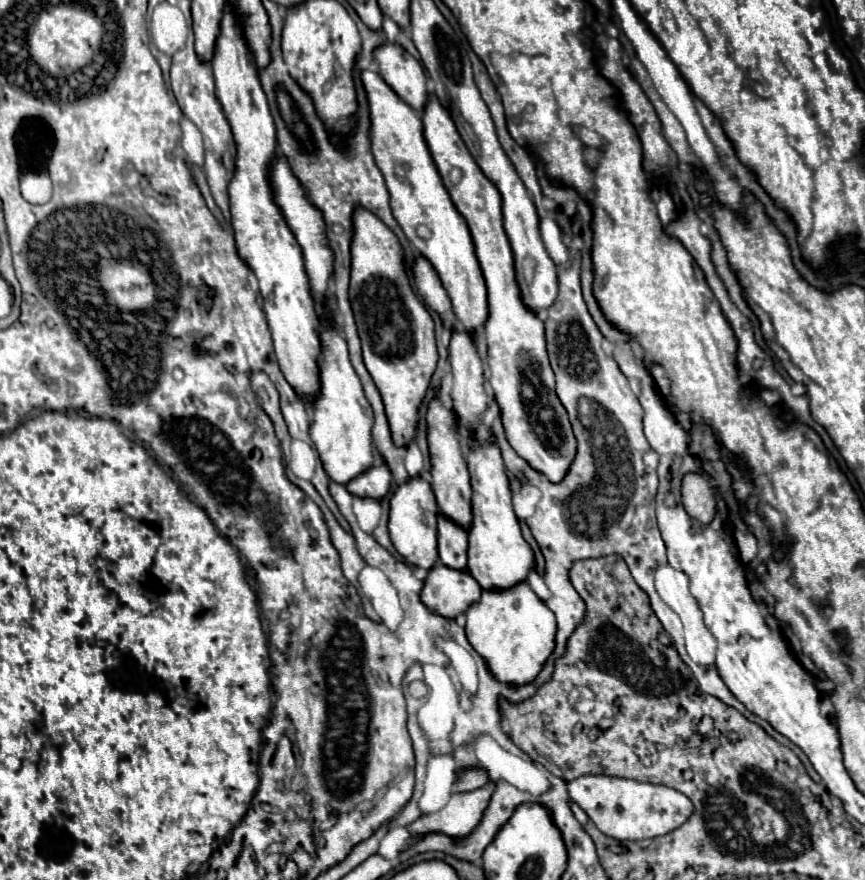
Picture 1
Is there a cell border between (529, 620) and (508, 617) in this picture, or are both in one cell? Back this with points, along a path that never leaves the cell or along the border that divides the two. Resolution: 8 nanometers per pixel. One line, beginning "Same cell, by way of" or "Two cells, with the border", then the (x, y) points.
Same cell, by way of (518, 618)

